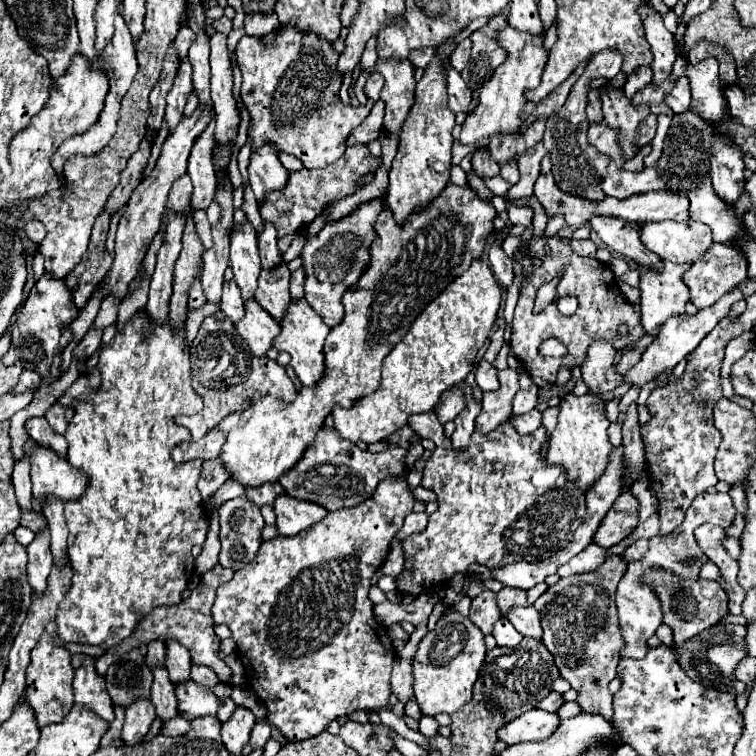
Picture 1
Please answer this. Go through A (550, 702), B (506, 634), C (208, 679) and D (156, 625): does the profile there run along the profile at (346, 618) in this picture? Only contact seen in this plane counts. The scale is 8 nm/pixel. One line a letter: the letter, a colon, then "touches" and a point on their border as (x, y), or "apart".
A: apart
B: apart
C: apart
D: touches (215, 596)

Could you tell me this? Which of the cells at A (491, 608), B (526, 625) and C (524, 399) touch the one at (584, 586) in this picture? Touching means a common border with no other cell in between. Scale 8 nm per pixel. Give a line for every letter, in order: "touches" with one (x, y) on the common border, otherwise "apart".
A: apart
B: touches (540, 620)
C: apart

